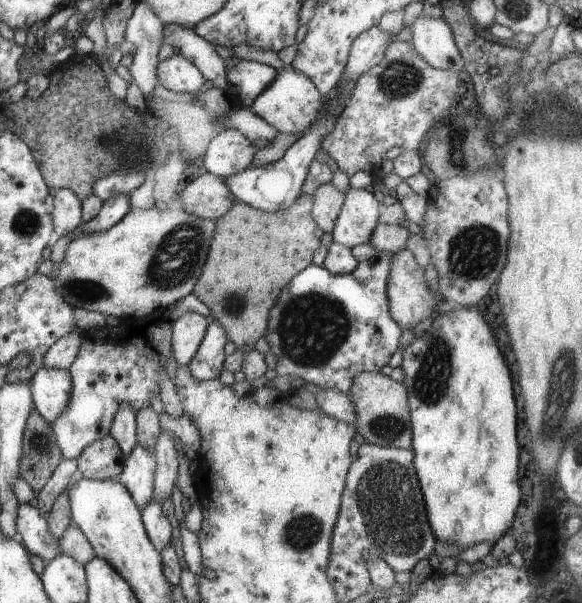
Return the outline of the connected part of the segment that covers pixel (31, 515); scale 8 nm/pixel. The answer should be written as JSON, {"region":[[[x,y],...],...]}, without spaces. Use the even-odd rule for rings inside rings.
{"region":[[[18,504],[16,513],[17,538],[30,556],[37,556],[47,565],[60,554],[58,539],[50,536],[46,520],[28,504]]]}

